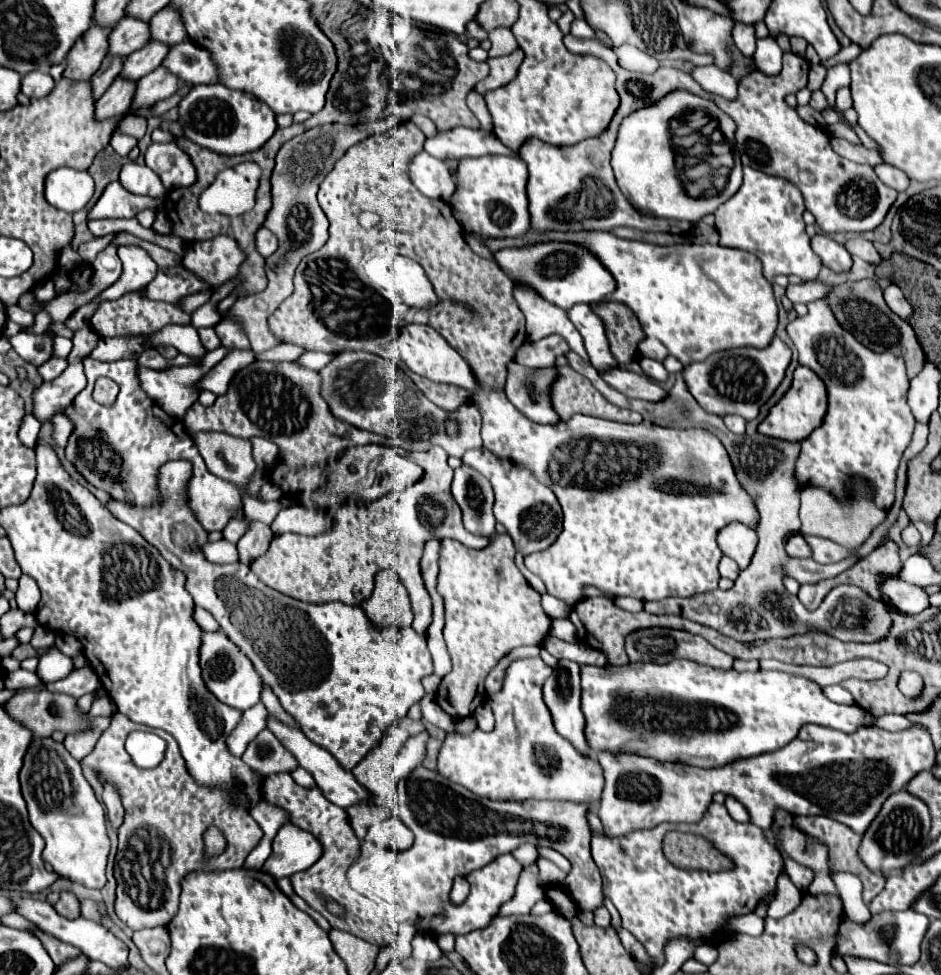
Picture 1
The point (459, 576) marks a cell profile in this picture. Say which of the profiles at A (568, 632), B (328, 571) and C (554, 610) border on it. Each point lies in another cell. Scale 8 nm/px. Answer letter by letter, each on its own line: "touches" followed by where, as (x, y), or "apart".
A: touches (550, 625)
B: touches (464, 544)
C: touches (543, 608)

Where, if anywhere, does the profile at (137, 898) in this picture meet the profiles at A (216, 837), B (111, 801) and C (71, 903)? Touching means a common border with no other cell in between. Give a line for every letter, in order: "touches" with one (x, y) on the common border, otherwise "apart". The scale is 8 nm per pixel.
A: touches (203, 842)
B: touches (120, 802)
C: apart

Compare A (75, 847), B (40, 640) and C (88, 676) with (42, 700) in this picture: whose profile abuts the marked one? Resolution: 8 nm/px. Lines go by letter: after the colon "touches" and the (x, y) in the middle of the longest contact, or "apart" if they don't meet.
A: touches (43, 736)
B: apart
C: touches (60, 693)

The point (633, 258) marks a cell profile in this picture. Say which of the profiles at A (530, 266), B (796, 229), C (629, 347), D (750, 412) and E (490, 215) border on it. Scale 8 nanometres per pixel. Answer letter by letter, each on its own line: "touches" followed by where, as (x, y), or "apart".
A: touches (570, 243)
B: touches (753, 255)
C: touches (636, 318)
D: touches (731, 348)
E: touches (506, 237)

